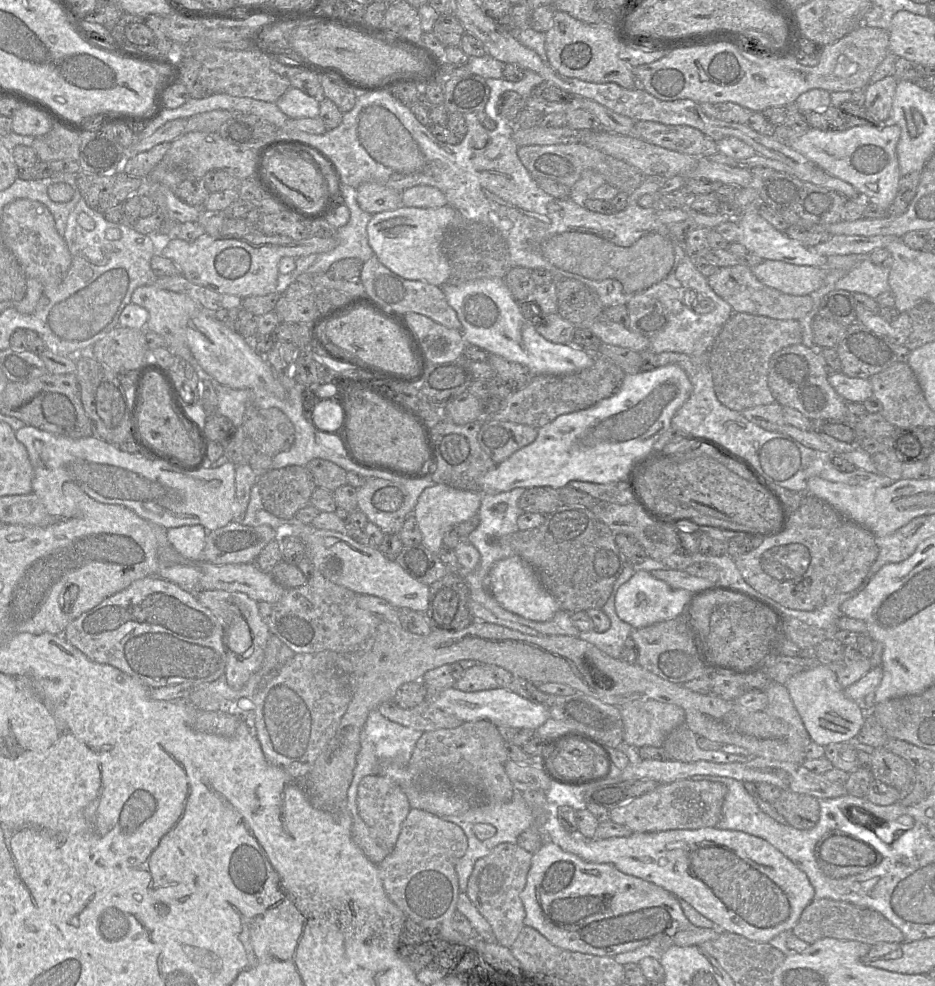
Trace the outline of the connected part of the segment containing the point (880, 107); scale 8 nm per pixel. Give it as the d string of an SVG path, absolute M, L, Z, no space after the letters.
M890 75L877 82L869 83L864 88L864 108L869 115L882 123L890 121L897 83L898 80Z

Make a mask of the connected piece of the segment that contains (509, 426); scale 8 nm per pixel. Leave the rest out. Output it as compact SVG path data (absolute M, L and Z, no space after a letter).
M481 419L478 442L484 452L500 464L519 449L531 444L538 429L510 421Z

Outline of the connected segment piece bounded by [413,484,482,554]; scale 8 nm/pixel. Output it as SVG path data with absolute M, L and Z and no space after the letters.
M435 484L426 488L420 495L413 511L419 529L422 533L422 544L432 553L437 553L443 544L444 534L455 525L465 522L475 516L481 505L482 494L456 489L443 484Z

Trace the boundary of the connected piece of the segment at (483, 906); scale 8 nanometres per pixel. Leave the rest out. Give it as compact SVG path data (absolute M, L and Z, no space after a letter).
M501 843L475 862L468 880L466 893L469 899L489 922L497 942L507 948L525 926L525 909L520 894L526 885L532 855L517 844Z

